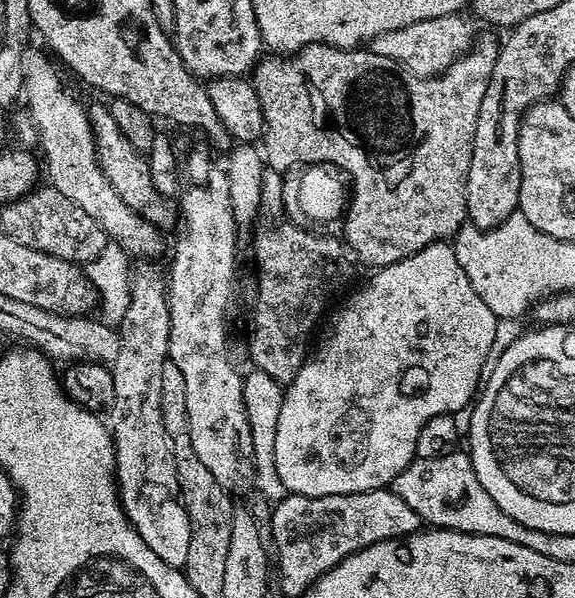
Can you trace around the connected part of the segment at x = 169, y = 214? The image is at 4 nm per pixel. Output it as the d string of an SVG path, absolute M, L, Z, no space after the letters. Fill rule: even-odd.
M105 103L103 105L90 104L88 111L89 121L93 125L93 138L97 144L97 162L101 164L103 175L107 175L111 187L115 187L115 191L119 191L119 199L123 199L123 203L127 203L146 221L150 221L162 231L168 231L176 221L178 224L178 206L170 198L164 197L156 190L155 183L151 179L151 167L146 154L135 148L127 139L127 135L123 135L123 131L119 131L119 123L115 123L109 105Z

